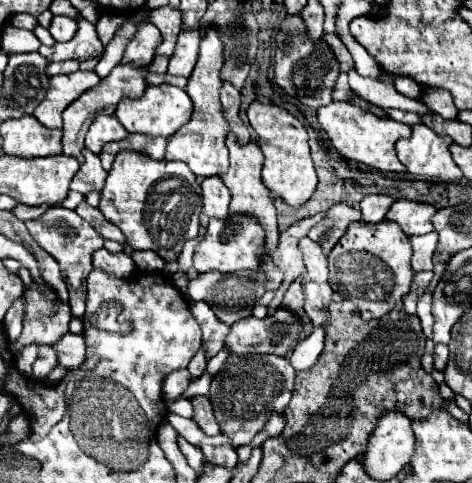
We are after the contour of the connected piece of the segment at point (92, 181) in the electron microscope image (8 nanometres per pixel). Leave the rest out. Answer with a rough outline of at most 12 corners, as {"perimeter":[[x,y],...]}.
{"perimeter":[[85,149],[85,163],[73,177],[71,191],[101,191],[107,171]]}

